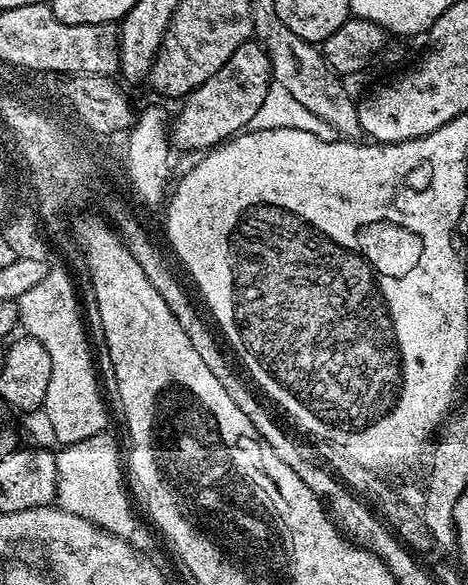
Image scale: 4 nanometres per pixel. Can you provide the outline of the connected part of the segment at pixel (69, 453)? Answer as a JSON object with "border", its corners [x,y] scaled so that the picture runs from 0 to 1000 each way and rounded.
{"border":[[[224,742],[199,745],[190,752],[169,754],[167,759],[132,764],[132,773],[120,774],[118,855],[137,874],[205,897],[209,904],[267,920],[284,903],[284,875],[276,870],[280,848],[263,819],[261,781],[259,786],[250,781],[250,766],[229,747]]]}

